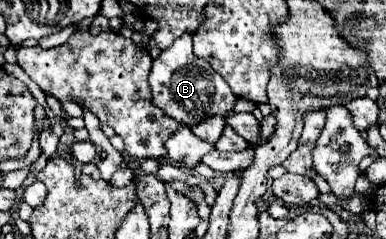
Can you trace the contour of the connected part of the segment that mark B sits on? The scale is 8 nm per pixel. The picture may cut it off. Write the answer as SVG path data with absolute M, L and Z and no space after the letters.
M183 34L173 42L173 46L159 54L159 58L151 66L149 86L153 104L185 128L193 128L195 122L203 122L203 118L211 118L215 114L225 116L227 112L231 112L237 100L227 82L207 62L199 60L193 54L191 34Z

